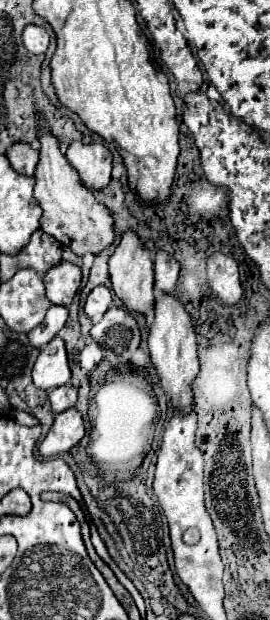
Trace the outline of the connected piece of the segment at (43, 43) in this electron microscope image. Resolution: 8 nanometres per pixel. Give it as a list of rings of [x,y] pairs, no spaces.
[[[27,25],[23,29],[23,45],[29,53],[45,53],[49,47],[49,35],[45,27],[39,25]]]

